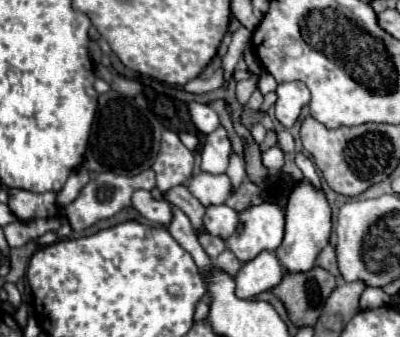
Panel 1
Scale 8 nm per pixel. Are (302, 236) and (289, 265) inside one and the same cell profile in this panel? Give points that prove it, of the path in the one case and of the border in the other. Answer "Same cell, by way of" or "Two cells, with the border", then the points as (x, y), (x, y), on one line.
Same cell, by way of (295, 251)

